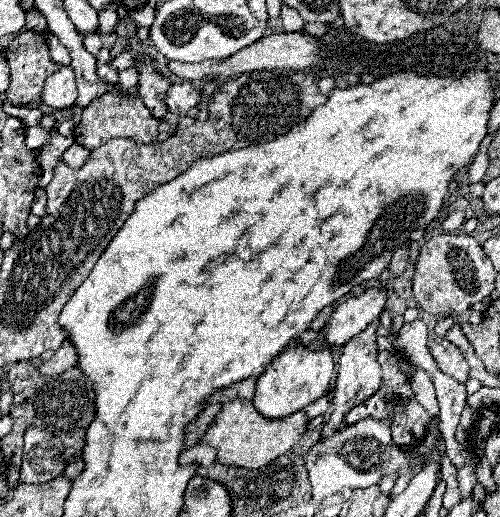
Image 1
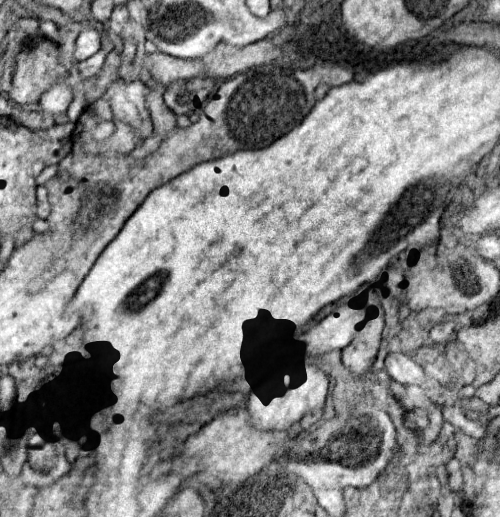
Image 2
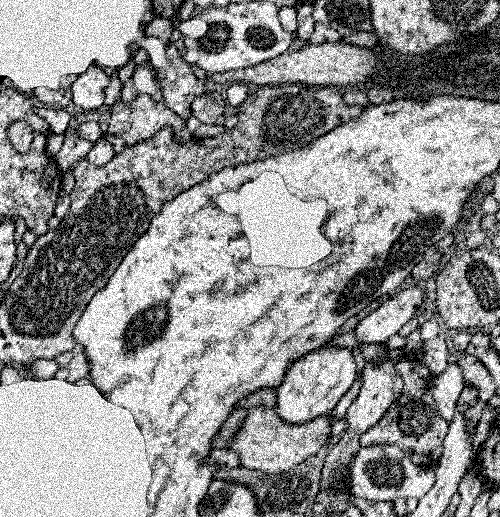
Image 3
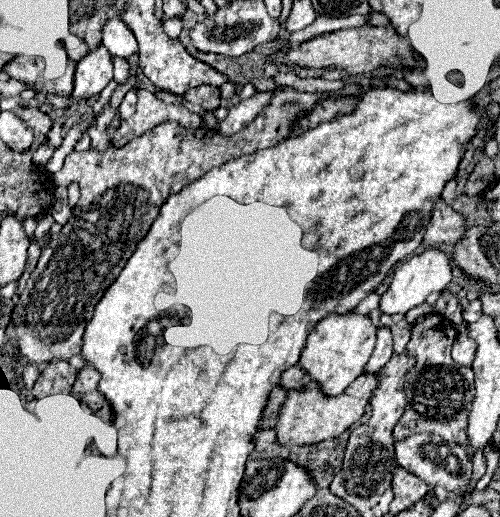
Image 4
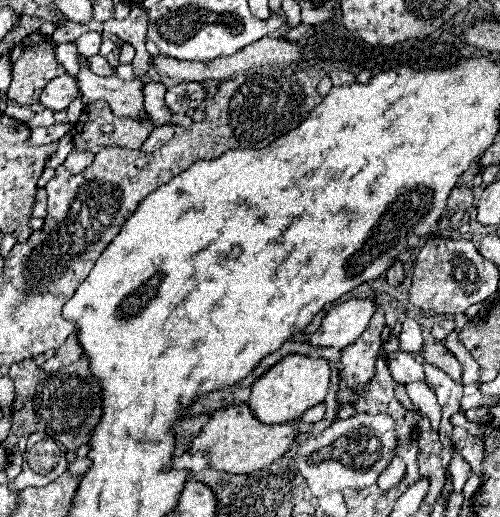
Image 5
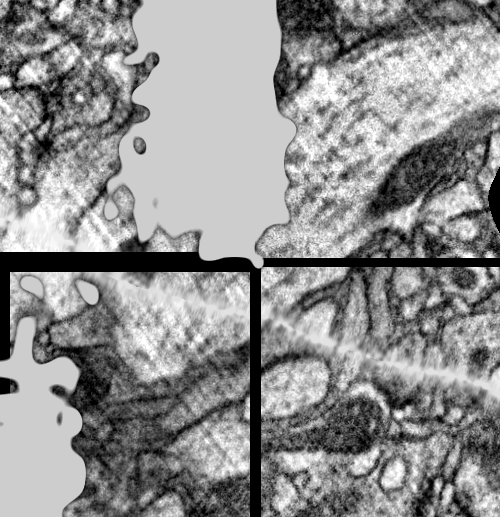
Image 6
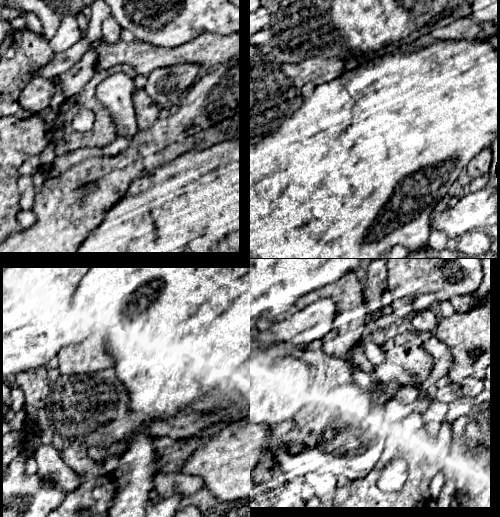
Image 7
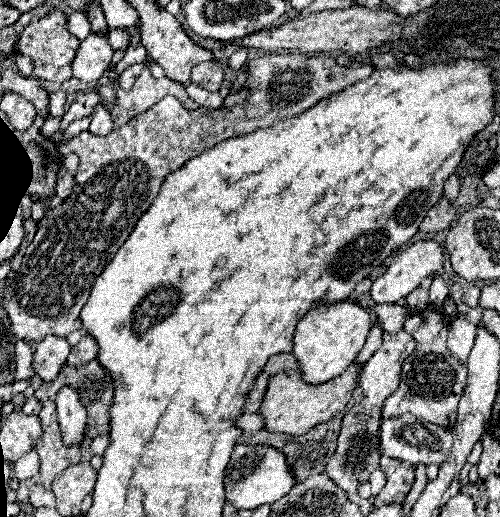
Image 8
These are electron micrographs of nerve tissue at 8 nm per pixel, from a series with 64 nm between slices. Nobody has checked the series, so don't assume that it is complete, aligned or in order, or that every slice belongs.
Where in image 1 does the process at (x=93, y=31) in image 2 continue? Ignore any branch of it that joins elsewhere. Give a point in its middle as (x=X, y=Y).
(x=93, y=43)

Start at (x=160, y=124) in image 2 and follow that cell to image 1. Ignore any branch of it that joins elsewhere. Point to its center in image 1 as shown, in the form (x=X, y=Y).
(x=152, y=87)

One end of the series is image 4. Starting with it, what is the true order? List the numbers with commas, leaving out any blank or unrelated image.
4, 8, 3, 1, 5, 2, 7, 6

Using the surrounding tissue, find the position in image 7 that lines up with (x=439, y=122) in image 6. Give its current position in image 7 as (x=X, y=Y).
(x=442, y=139)

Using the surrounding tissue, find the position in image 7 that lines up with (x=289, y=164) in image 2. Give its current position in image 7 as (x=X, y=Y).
(x=279, y=160)

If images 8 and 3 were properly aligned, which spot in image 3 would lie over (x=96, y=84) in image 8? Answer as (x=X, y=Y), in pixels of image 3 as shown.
(x=97, y=107)

